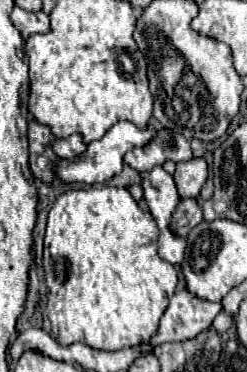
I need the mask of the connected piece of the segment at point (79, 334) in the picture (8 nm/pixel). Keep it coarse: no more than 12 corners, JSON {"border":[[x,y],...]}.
{"border":[[123,187],[59,195],[45,231],[61,345],[149,339],[177,287]]}

